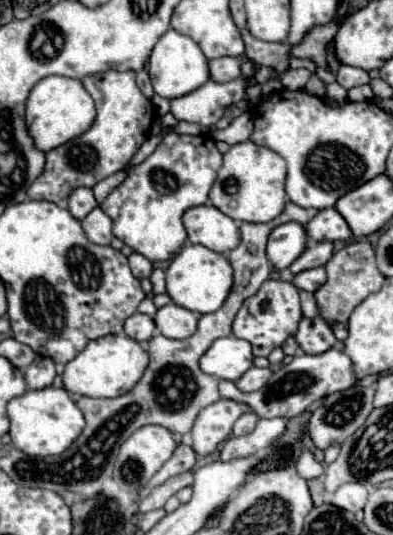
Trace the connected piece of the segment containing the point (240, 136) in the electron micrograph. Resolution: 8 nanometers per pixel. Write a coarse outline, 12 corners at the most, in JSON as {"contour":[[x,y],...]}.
{"contour":[[253,116],[233,118],[225,130],[213,130],[215,142],[233,146],[249,140]]}

